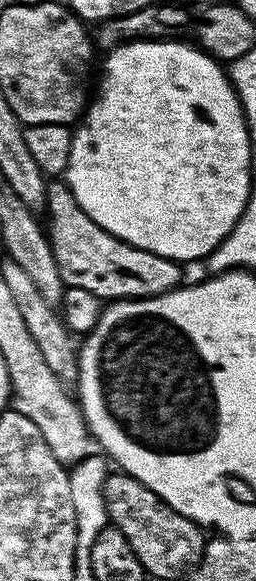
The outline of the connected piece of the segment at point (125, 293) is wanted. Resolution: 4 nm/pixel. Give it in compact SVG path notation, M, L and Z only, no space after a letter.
M54 181L47 186L45 210L50 210L48 238L50 248L66 287L88 289L100 301L116 299L147 299L174 290L183 282L177 262L151 251L134 247L108 233L76 201L65 182Z

